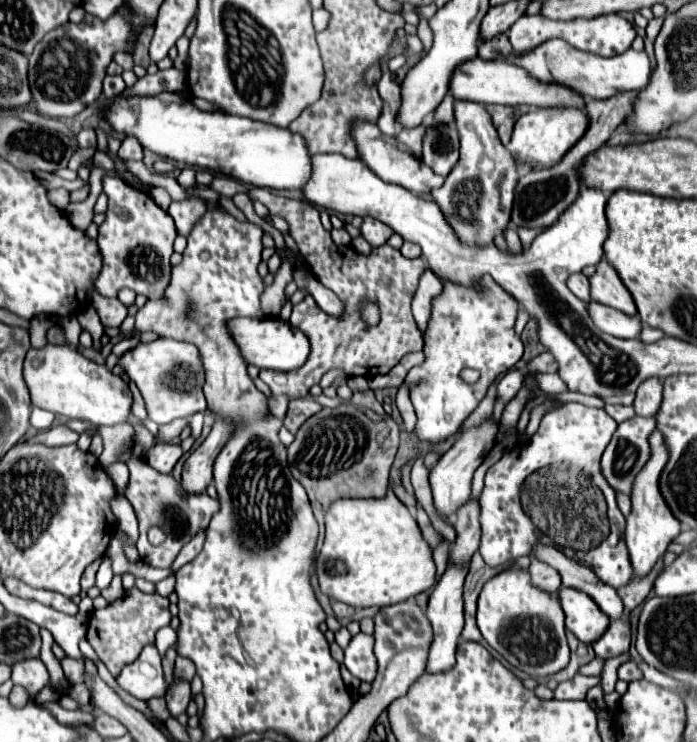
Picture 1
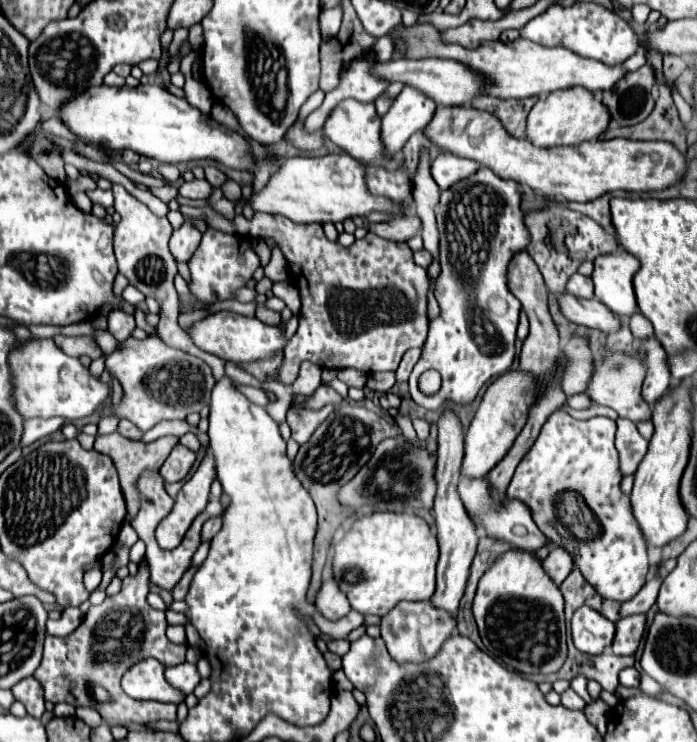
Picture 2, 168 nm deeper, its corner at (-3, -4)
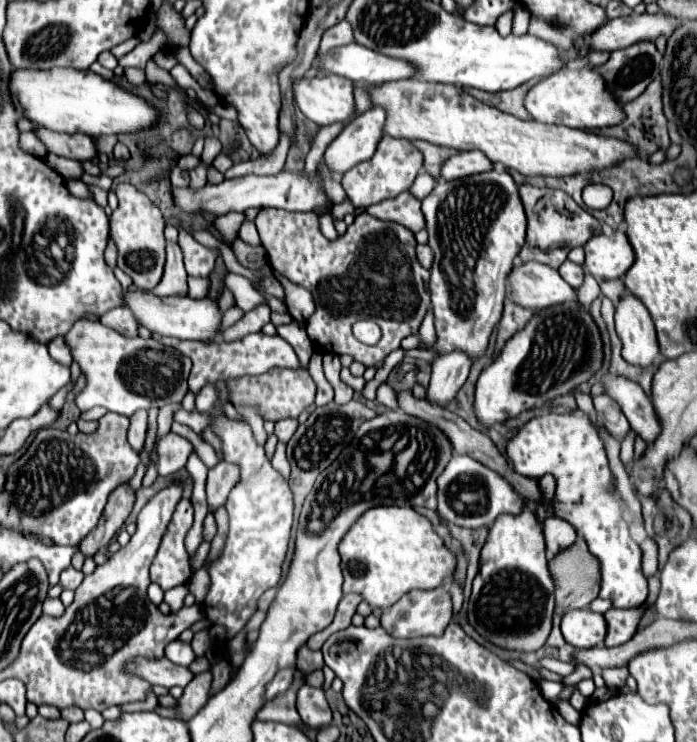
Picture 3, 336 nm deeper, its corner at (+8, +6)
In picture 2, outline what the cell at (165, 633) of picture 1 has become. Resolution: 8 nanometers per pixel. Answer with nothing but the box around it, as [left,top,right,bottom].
[166,664,200,694]

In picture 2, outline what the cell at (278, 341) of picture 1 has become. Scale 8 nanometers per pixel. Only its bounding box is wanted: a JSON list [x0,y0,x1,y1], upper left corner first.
[186,310,286,362]

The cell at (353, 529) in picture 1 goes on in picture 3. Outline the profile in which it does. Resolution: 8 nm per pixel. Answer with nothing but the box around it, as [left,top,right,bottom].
[339,506,455,608]

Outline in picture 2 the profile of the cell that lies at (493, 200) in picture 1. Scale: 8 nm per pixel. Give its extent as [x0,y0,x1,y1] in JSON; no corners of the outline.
[410,168,530,410]

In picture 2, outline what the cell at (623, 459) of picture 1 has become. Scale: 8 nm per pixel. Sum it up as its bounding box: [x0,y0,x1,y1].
[616,418,648,476]

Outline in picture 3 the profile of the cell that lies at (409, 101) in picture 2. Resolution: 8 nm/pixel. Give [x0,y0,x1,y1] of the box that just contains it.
[325,106,385,176]

